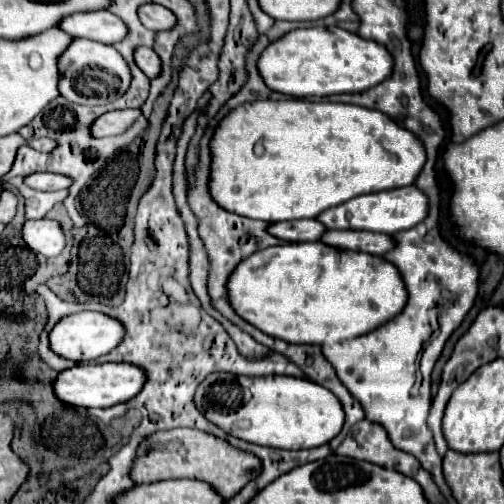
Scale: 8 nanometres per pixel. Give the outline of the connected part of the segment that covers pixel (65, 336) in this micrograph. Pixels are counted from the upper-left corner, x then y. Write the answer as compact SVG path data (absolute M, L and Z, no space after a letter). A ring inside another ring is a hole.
M77 312L57 322L57 326L51 332L51 350L63 358L83 362L111 352L123 342L123 336L125 336L125 328L113 316L107 316L103 312Z

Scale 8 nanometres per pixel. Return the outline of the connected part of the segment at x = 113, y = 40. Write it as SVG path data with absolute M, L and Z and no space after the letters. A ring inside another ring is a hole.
M79 12L73 16L67 16L67 20L61 22L61 28L75 36L75 38L89 38L103 44L117 44L121 42L129 28L123 24L123 20L111 12Z

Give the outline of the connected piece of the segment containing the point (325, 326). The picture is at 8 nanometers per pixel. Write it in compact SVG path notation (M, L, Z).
M287 242L259 250L233 270L227 288L231 306L241 318L261 328L265 334L291 344L335 344L353 336L363 336L379 324L399 316L409 298L403 276L399 276L395 264L383 256L371 256L367 252L355 250L337 250L323 242Z

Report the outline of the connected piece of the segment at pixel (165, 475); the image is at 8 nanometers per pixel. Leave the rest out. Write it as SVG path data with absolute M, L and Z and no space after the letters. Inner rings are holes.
M175 428L167 432L155 432L141 444L131 476L137 484L151 484L171 478L197 478L215 486L223 498L233 498L251 480L255 480L259 472L261 472L261 460L255 454L243 452L231 446L227 440L207 432L191 428ZM145 444L149 444L147 450Z

